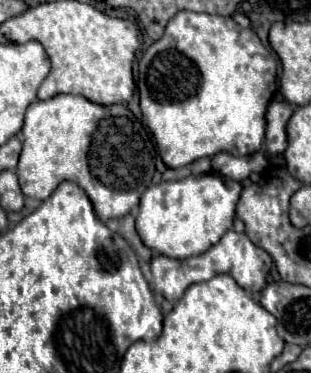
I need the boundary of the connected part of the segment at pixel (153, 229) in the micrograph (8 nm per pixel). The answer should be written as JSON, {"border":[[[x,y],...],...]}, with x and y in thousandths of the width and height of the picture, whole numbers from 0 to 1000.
{"border":[[[698,464],[621,469],[576,485],[518,485],[466,507],[453,523],[447,576],[434,587],[441,625],[460,657],[511,684],[550,694],[646,684],[659,668],[691,657],[723,619],[749,609],[768,523],[775,496]]]}

